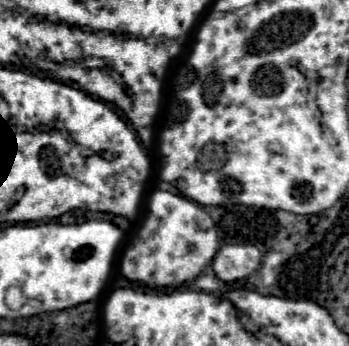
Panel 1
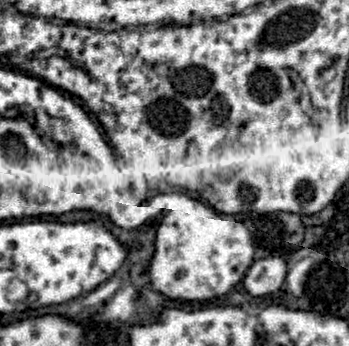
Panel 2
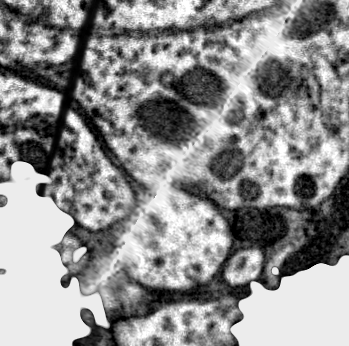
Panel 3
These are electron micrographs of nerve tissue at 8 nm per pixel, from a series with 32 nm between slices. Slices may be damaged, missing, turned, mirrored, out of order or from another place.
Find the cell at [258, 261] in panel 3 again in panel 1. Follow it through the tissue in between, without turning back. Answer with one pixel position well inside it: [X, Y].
[236, 263]

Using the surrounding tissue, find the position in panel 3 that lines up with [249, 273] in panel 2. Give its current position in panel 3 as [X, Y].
[228, 262]

